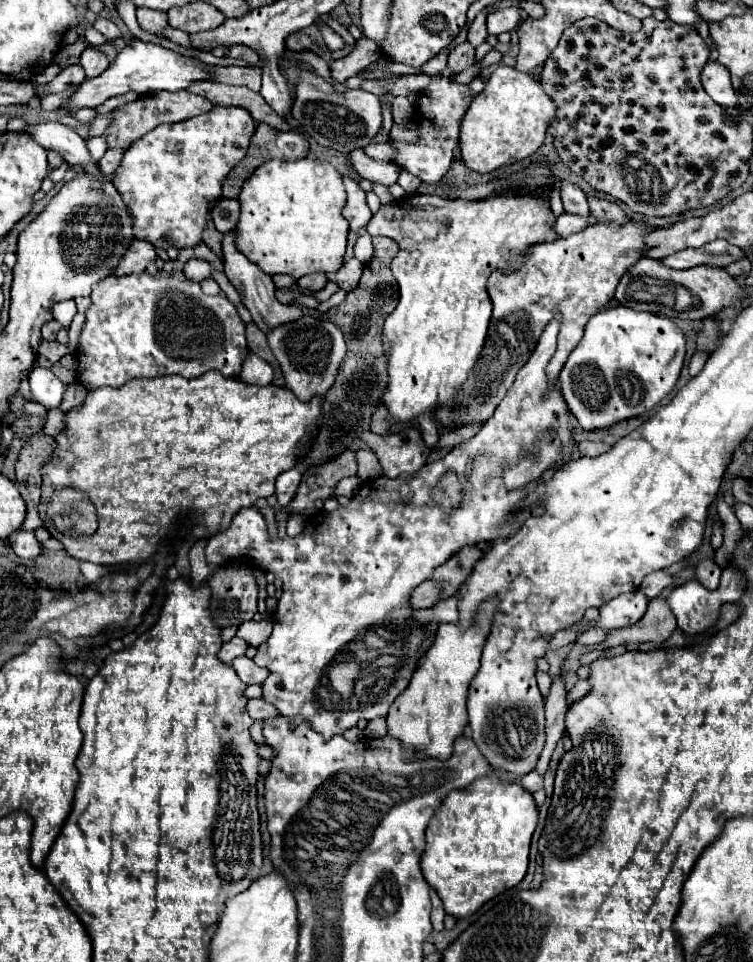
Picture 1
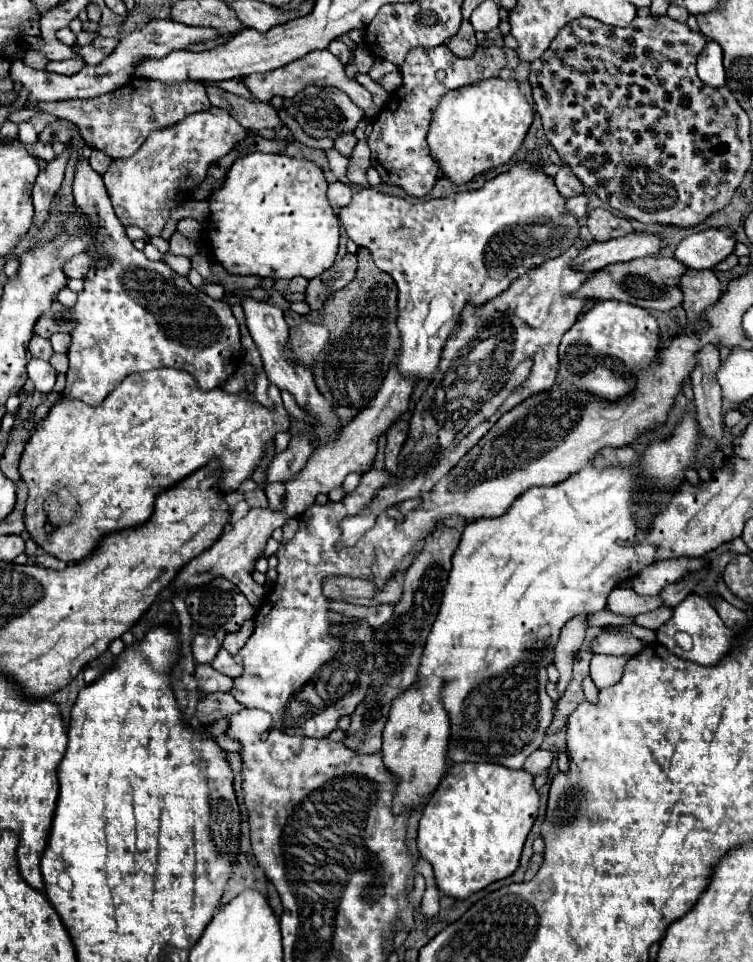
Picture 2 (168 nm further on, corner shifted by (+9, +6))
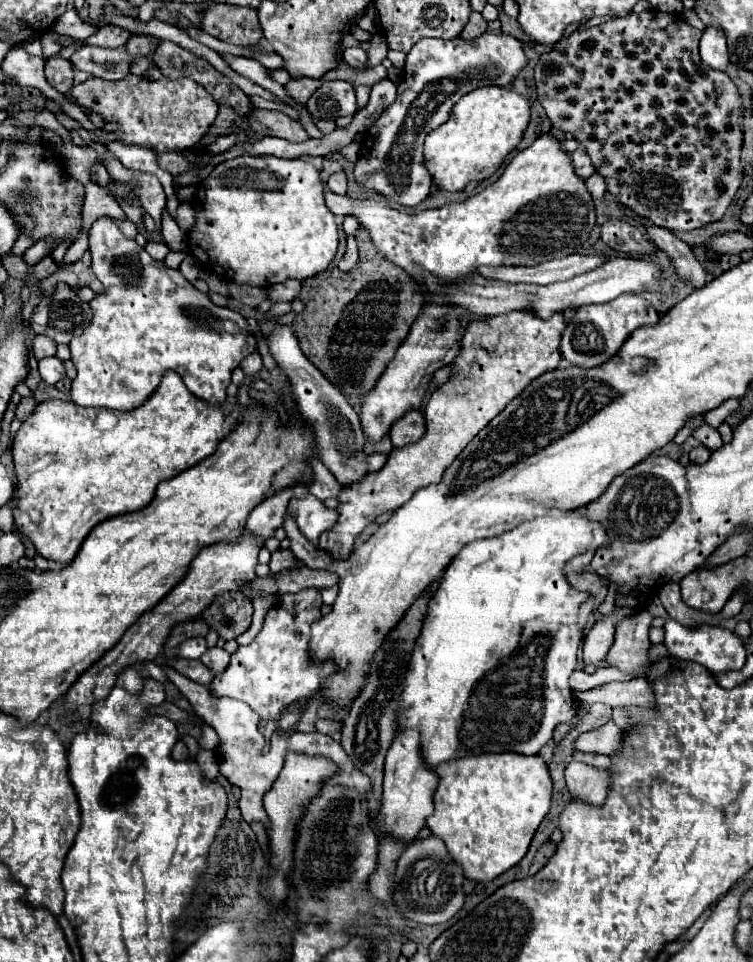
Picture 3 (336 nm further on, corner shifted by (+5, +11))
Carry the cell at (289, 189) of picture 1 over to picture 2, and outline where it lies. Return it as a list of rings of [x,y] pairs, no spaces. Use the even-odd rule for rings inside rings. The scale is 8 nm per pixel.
[[[250,153],[234,161],[226,173],[226,181],[210,197],[210,247],[212,255],[226,267],[228,273],[258,275],[272,279],[306,277],[314,279],[324,273],[338,255],[338,215],[326,199],[324,171],[308,159],[294,159],[288,155]]]

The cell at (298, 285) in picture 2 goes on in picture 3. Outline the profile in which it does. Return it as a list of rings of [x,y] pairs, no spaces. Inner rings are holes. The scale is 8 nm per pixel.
[[[286,280],[282,284],[274,284],[268,288],[268,300],[270,302],[292,302],[302,290],[302,284],[298,280]]]

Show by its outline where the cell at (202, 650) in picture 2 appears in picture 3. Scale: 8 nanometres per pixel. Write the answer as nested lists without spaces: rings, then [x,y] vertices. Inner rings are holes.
[[[188,638],[178,646],[178,656],[182,658],[200,658],[206,652],[204,638]]]

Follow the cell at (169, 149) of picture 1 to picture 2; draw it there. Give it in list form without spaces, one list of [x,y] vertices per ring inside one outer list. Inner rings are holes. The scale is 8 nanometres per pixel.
[[[210,107],[210,111],[204,113],[192,113],[170,127],[152,131],[132,157],[112,161],[108,171],[102,175],[116,217],[124,227],[136,225],[150,237],[162,235],[170,213],[190,199],[190,191],[204,181],[208,167],[228,155],[234,145],[246,137],[248,131],[220,107]]]

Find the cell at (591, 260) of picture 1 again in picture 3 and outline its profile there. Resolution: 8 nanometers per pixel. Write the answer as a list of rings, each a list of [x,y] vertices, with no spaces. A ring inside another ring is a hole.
[[[528,310],[492,316],[484,322],[472,322],[464,338],[462,350],[454,360],[454,376],[432,392],[426,406],[426,436],[420,442],[398,448],[390,454],[386,466],[368,474],[362,482],[342,488],[338,494],[338,522],[320,536],[318,550],[328,552],[334,560],[346,560],[362,530],[380,514],[400,508],[416,490],[442,480],[444,470],[468,446],[468,442],[496,416],[506,404],[518,396],[534,378],[558,368],[560,336],[566,322],[562,314],[548,320]]]

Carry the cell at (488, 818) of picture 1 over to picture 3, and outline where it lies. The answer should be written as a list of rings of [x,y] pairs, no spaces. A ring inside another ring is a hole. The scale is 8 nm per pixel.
[[[504,752],[454,758],[436,766],[434,772],[440,776],[440,782],[438,790],[434,790],[434,814],[426,824],[434,836],[446,842],[452,858],[464,866],[466,878],[476,882],[490,882],[518,864],[528,852],[536,828],[550,810],[552,778],[546,762],[538,754],[520,756],[516,752]]]

